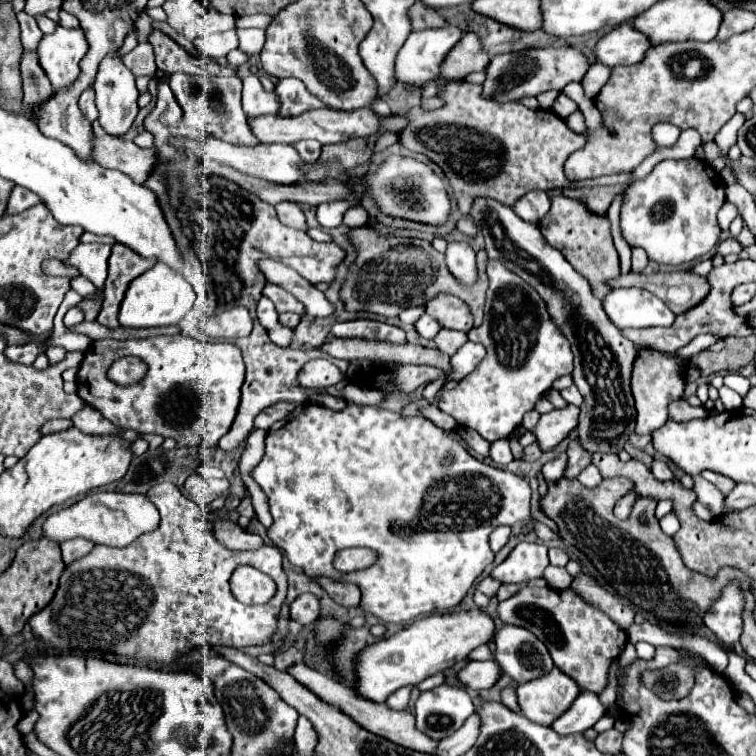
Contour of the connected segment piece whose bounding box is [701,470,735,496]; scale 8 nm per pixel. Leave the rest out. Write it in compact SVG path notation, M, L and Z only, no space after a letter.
M705 470L701 476L703 476L705 480L709 480L709 482L713 482L713 484L723 492L723 496L729 496L729 492L731 492L733 486L735 486L735 482L731 482L727 476L721 476L721 474L715 474L715 472L709 472L709 470Z

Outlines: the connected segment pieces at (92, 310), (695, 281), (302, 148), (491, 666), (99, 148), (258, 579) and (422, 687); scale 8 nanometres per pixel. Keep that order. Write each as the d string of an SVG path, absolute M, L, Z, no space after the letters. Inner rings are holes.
M81 300L81 302L77 304L77 308L81 308L81 310L83 310L85 320L95 320L95 318L97 318L97 314L99 314L99 310L101 310L101 300L97 300L97 302Z
M627 272L611 280L611 288L639 286L659 296L675 314L699 304L709 292L707 280L691 272L657 272L657 274L635 274Z
M303 140L303 142L295 142L293 148L299 152L301 160L305 164L311 164L311 162L317 162L319 156L321 156L321 144L317 140Z
M495 660L489 662L467 662L455 676L461 686L467 688L491 688L501 674L501 668Z
M93 122L93 132L97 136L95 160L103 168L125 172L137 184L143 184L147 180L147 176L151 174L151 170L159 162L157 154L147 156L141 152L143 148L137 148L133 142L125 142L121 138L111 138L107 132L103 132L99 122ZM133 150L135 150L135 154L133 154Z
M239 566L231 576L231 590L243 604L265 604L275 594L275 582L251 566Z
M439 672L433 676L430 676L429 678L426 678L423 682L417 685L417 687L421 692L424 692L427 690L431 690L437 686L440 686L444 682L445 676L442 672Z

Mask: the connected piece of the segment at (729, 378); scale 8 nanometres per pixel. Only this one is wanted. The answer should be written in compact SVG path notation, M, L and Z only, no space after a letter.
M738 373L726 375L724 377L724 385L735 390L741 397L745 397L745 394L747 394L751 388L749 380Z

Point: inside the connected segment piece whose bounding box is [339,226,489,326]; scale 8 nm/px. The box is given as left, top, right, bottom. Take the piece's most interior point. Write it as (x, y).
(391, 273)

